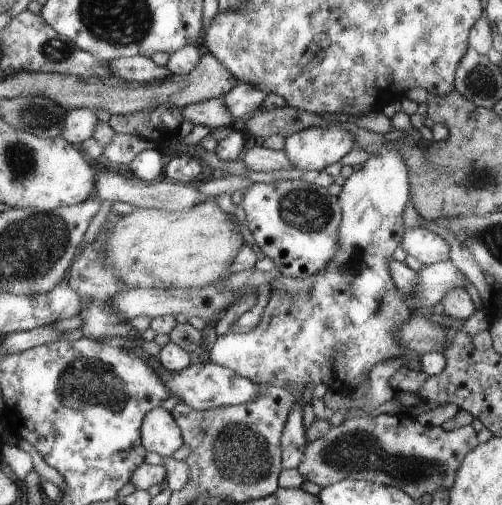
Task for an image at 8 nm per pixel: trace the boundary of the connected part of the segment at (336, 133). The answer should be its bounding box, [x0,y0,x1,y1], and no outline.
[283,125,355,170]

